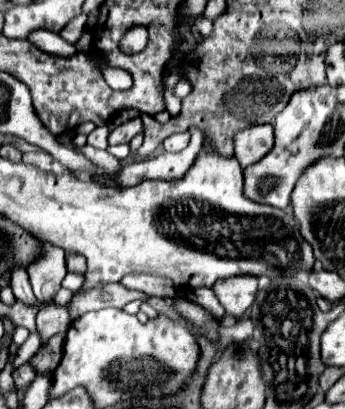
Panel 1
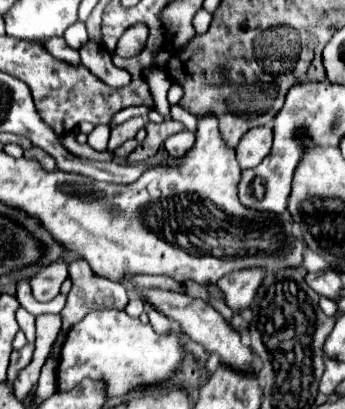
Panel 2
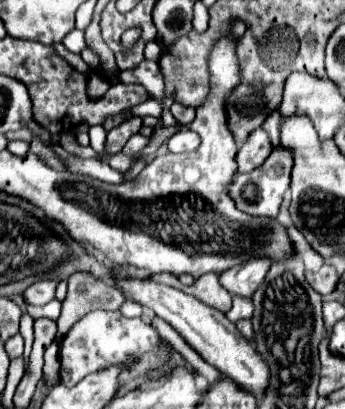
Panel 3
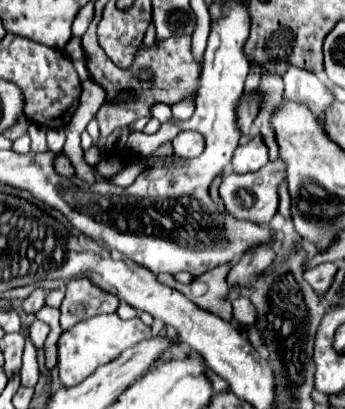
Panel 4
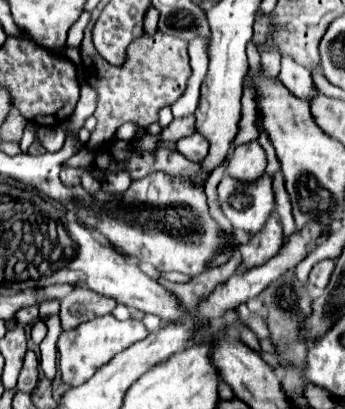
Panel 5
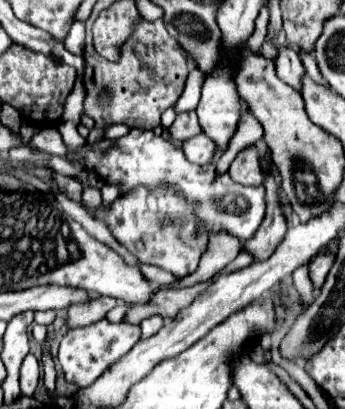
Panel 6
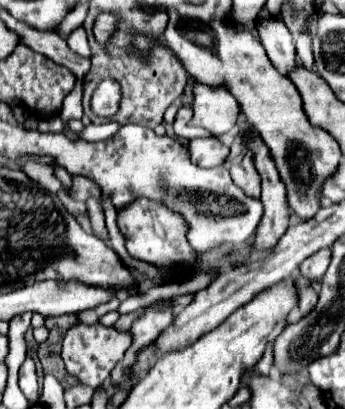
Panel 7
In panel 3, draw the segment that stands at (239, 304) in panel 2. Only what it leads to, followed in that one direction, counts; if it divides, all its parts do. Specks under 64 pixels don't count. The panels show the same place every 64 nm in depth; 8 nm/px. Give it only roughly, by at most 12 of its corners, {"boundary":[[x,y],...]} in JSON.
{"boundary":[[248,260],[220,276],[232,296],[250,298],[270,260]]}

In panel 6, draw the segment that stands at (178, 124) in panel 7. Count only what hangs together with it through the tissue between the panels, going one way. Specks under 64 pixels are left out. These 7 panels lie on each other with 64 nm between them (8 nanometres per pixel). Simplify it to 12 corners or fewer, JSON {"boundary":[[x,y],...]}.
{"boundary":[[196,112],[178,114],[168,134],[186,140],[200,134]]}

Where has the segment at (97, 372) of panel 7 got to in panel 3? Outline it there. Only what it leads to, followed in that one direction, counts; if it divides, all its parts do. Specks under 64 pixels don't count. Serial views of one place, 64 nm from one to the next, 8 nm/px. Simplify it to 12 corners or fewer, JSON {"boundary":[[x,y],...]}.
{"boundary":[[90,312],[60,344],[60,380],[122,368],[122,382],[170,360],[140,318]]}

